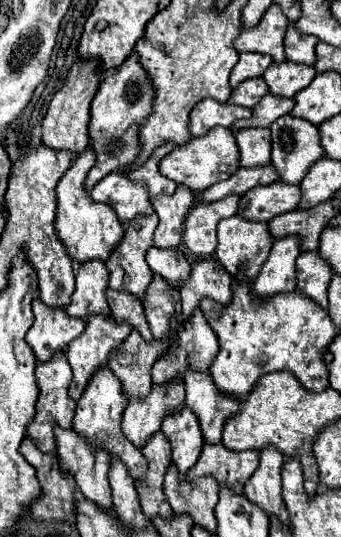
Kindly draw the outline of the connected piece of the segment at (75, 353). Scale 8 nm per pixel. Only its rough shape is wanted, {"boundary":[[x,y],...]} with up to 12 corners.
{"boundary":[[87,316],[67,346],[69,396],[79,400],[109,352],[129,336],[127,322]]}

